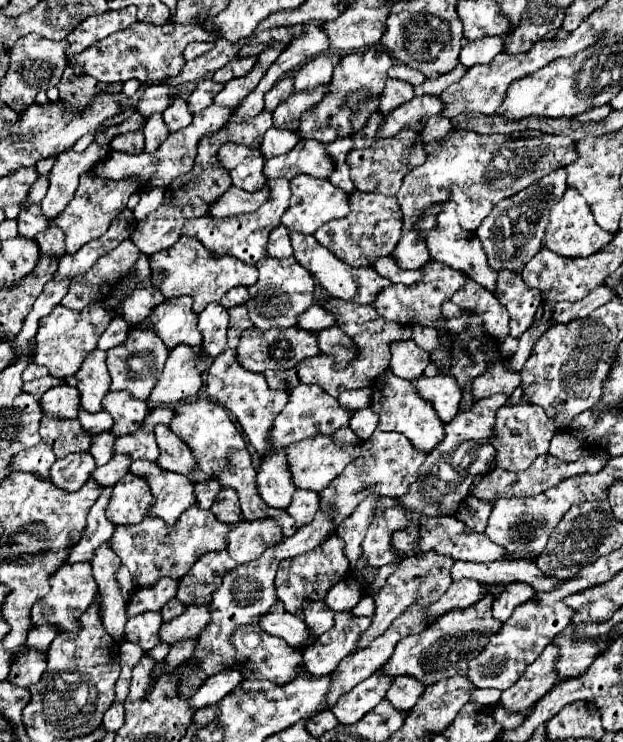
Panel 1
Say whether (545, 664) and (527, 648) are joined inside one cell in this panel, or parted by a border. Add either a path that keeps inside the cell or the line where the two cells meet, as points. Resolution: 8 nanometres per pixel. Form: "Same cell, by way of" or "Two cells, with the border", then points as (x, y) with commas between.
Two cells, with the border (502, 691), (514, 687), (518, 683), (519, 678), (526, 672), (526, 669), (543, 653), (543, 650), (549, 644), (554, 643)

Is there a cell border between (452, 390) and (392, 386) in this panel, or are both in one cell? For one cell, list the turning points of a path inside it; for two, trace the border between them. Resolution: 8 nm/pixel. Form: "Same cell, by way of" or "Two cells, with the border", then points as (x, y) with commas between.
Two cells, with the border (412, 381), (412, 387), (415, 387), (416, 395), (420, 396), (420, 399), (431, 403), (436, 415), (439, 416), (444, 425)

